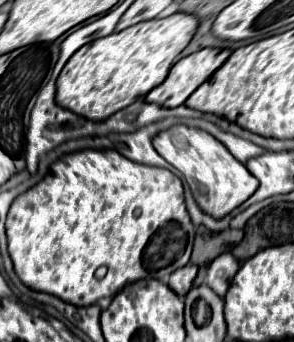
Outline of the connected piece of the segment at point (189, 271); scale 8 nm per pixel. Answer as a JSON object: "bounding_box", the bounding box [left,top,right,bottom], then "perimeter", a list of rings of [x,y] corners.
{"bounding_box":[169,264,197,296],"perimeter":[[[187,264],[187,266],[183,266],[183,268],[179,268],[179,270],[175,270],[175,272],[171,274],[169,286],[171,286],[179,296],[185,296],[185,294],[189,292],[195,276],[197,276],[197,266],[195,266],[195,264]]]}

